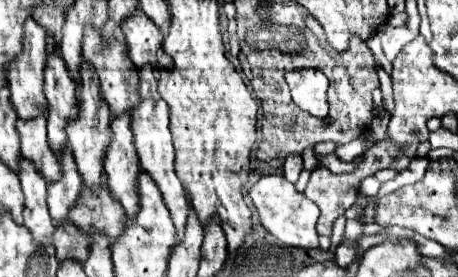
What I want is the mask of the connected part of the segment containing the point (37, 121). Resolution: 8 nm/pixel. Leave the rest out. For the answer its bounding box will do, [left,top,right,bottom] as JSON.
[16,112,60,182]

